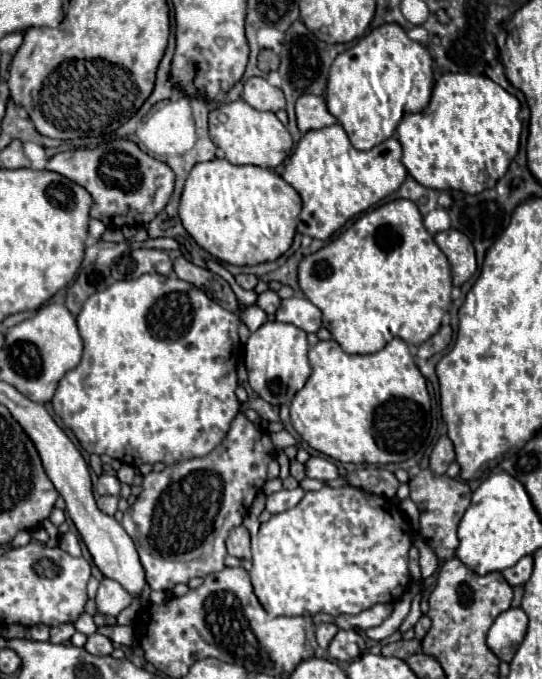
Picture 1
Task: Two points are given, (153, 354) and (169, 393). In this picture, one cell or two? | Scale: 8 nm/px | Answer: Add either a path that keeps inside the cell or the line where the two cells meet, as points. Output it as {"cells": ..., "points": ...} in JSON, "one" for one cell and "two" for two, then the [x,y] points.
{"cells":"one","points":[[161,372]]}

